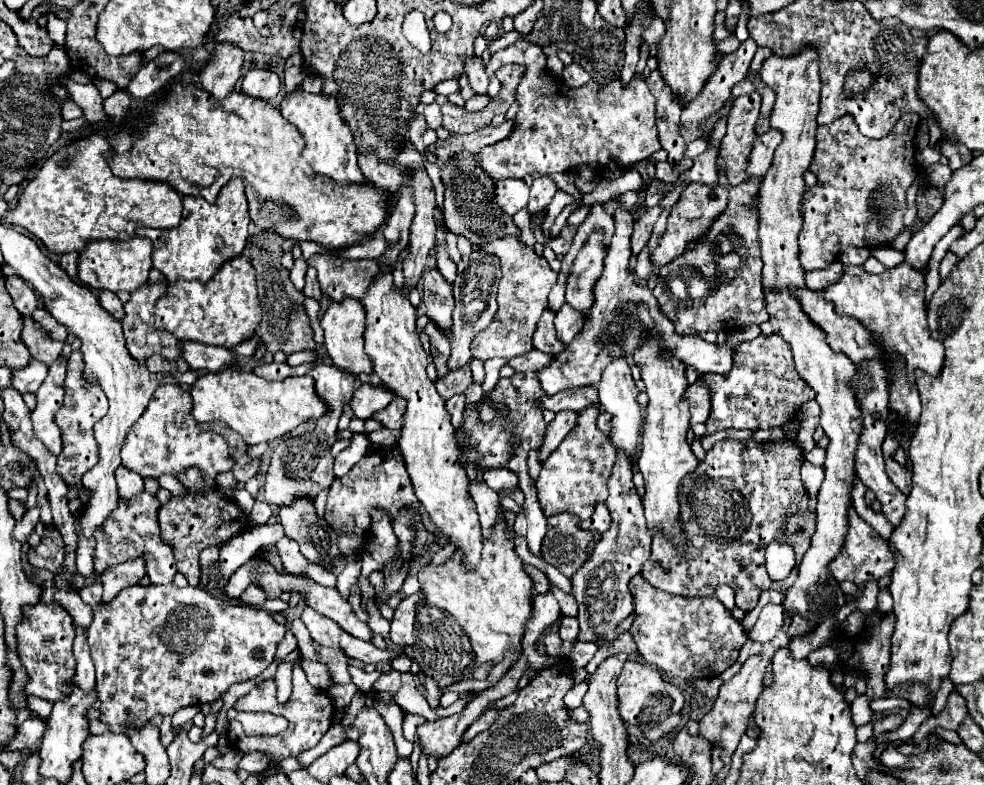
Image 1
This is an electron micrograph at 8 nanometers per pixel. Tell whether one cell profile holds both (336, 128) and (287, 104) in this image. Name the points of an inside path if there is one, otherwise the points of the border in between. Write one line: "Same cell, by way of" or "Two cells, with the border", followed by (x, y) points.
Same cell, by way of (332, 135)

